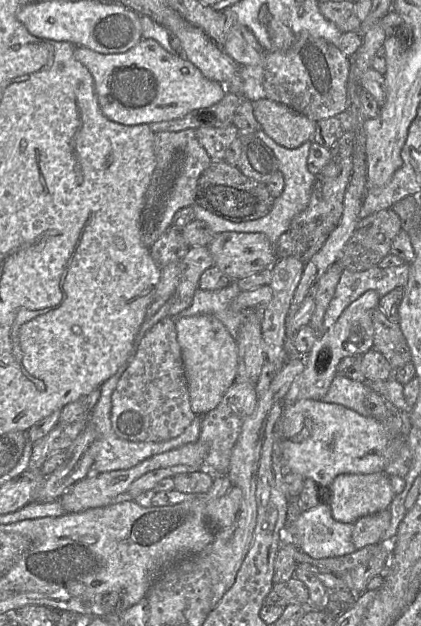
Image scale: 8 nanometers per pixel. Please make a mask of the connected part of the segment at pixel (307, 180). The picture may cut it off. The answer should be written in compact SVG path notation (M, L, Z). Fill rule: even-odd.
M259 129L255 132L255 134L273 151L278 161L278 170L283 174L284 177L284 189L282 193L274 199L271 211L266 216L256 220L233 222L206 210L199 204L192 204L192 207L194 210L195 219L204 221L215 235L227 231L241 233L263 233L267 236L269 241L275 245L279 237L289 229L292 219L297 214L302 212L310 201L316 176L308 170L307 158L313 141L307 141L295 149L288 149L276 143L264 132L264 130Z

